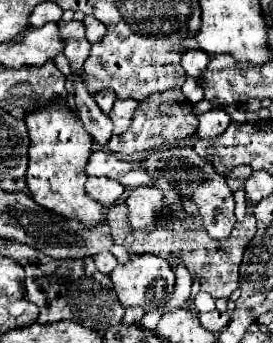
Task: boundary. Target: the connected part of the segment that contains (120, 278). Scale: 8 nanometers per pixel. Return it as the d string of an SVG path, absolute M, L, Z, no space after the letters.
M136 255L128 263L116 265L114 273L110 273L110 279L114 283L118 301L124 307L138 305L146 311L162 309L174 291L174 271L168 265L168 261L162 261L162 257L156 257L156 255Z

